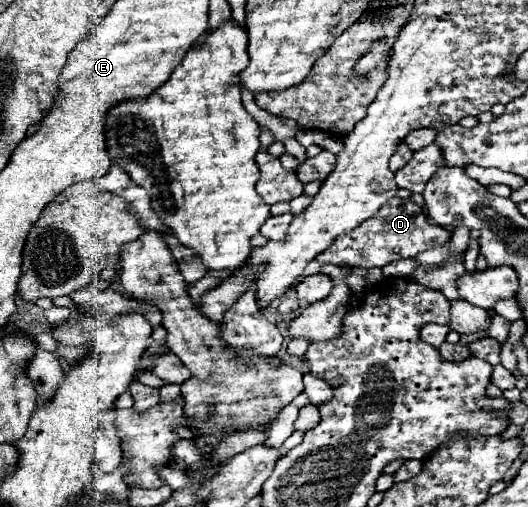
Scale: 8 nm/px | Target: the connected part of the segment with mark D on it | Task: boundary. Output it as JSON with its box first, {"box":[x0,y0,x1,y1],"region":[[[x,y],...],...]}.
{"box":[316,198,450,268],"region":[[[392,198],[380,208],[376,216],[364,220],[352,232],[338,236],[330,248],[326,248],[320,256],[316,256],[316,260],[324,264],[326,262],[348,264],[356,268],[374,268],[374,266],[382,268],[390,262],[414,258],[420,252],[442,246],[448,242],[448,238],[450,238],[450,230],[432,224],[424,214],[424,210],[416,206],[410,198]]]}

